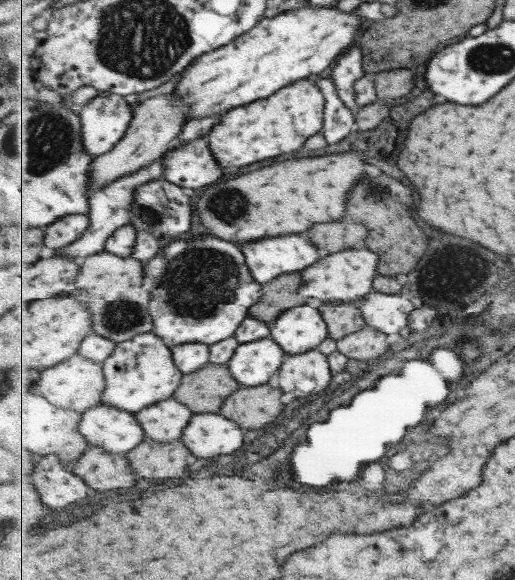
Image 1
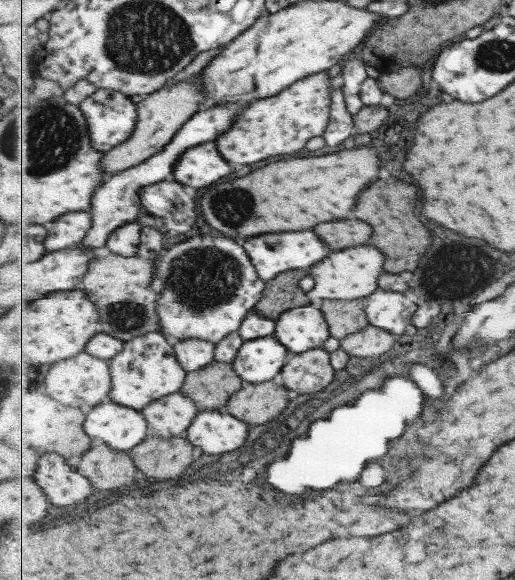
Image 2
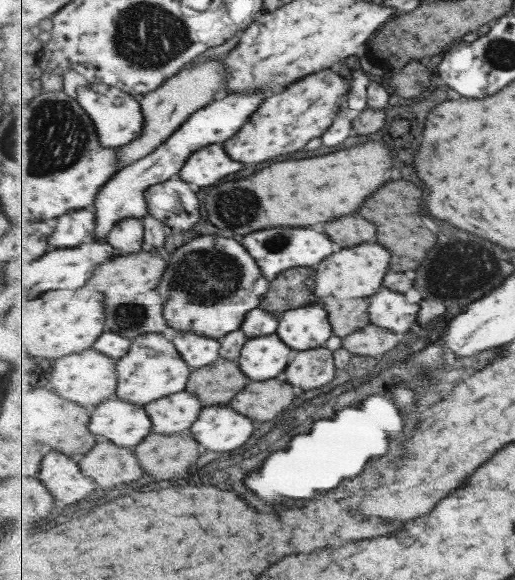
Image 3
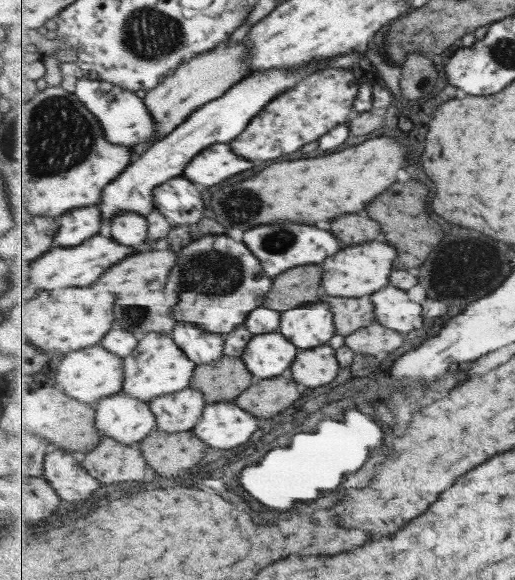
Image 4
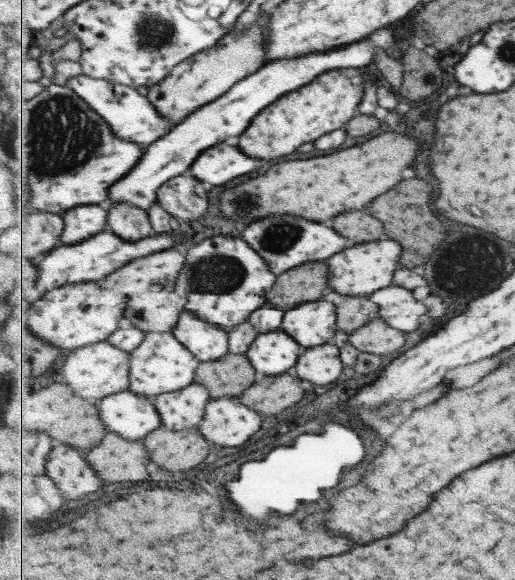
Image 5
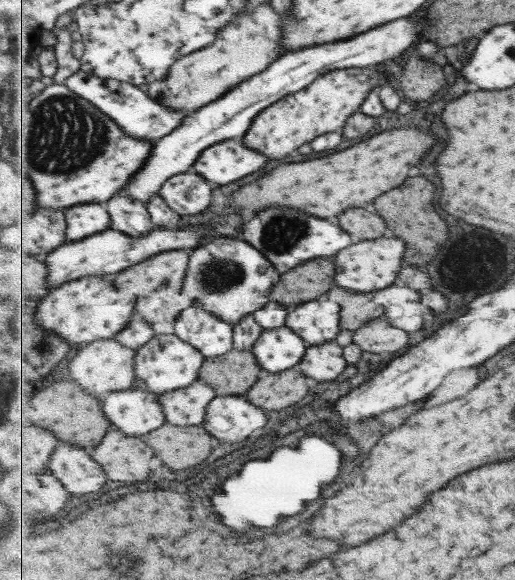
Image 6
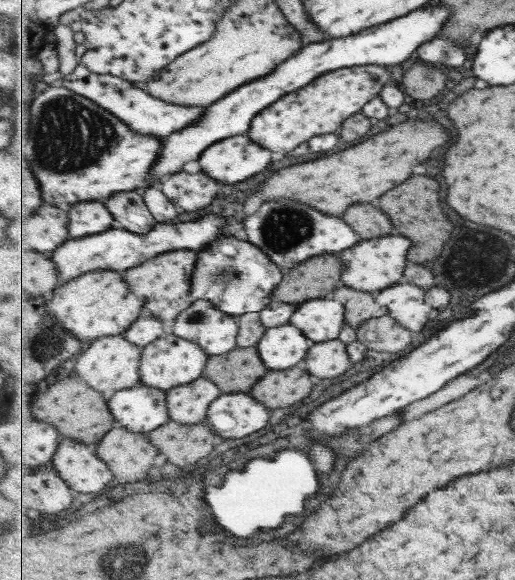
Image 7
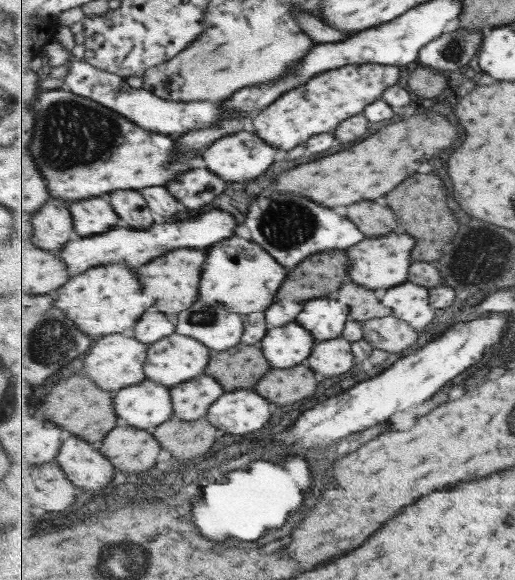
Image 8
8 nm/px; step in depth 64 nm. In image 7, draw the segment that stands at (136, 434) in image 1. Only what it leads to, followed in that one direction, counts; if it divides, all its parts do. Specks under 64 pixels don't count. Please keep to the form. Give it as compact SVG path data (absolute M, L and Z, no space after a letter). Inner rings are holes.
M140 384L108 396L111 414L131 432L148 433L170 421L166 392Z

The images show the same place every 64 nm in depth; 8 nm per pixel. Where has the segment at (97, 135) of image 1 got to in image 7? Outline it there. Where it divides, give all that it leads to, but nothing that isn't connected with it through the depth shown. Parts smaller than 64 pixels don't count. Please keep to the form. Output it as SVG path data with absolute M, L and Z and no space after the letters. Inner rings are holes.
M80 64L69 76L65 76L59 82L69 90L90 98L93 102L105 110L111 111L117 118L130 126L137 134L150 134L165 139L178 130L186 129L194 125L205 113L209 106L181 106L171 102L165 102L161 98L155 98L149 91L137 86L127 79L111 74L97 74L88 66Z

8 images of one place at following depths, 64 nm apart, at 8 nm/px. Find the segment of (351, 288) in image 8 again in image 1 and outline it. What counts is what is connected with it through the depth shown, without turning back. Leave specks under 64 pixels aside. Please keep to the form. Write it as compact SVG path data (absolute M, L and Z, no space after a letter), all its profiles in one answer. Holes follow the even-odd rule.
M327 302L317 307L327 324L327 339L339 340L368 324L358 302Z

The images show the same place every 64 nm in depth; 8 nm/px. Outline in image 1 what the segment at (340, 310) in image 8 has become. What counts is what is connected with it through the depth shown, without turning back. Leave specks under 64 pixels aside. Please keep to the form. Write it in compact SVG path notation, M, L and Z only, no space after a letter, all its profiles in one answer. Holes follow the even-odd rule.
M305 304L283 311L271 327L270 336L289 356L316 349L329 336L319 310Z

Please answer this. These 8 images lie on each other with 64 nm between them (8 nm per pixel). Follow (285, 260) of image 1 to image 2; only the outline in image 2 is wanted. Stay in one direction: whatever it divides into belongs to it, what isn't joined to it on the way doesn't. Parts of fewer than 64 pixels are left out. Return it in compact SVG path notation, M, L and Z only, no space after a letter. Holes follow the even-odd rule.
M313 230L305 232L275 232L275 234L261 234L245 242L247 252L259 273L259 278L265 281L273 280L281 273L291 270L305 270L318 265L325 256L331 254L328 244L323 244L321 238Z

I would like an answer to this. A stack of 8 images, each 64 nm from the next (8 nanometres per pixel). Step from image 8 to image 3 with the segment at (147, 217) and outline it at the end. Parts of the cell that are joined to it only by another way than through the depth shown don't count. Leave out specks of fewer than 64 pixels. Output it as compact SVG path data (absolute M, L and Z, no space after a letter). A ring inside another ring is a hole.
M141 217L126 218L110 232L107 241L121 255L132 255L143 250L145 227Z

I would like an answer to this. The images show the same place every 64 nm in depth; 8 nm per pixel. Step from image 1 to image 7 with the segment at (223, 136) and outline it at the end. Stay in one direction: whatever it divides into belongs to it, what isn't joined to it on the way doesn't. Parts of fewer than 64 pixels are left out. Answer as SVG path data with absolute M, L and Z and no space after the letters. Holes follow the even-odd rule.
M379 65L355 66L324 73L305 89L287 94L269 109L263 109L254 118L248 134L254 142L267 146L267 150L291 152L317 134L337 132L349 116L362 112L364 106L379 96L387 85L397 83L399 74L397 68Z

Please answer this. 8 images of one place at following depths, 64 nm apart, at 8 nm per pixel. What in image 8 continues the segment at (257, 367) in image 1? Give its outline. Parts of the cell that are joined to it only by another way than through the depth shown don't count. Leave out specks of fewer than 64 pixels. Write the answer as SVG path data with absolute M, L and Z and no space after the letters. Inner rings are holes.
M295 320L285 326L269 329L259 345L272 368L291 369L310 358L317 342L311 331Z

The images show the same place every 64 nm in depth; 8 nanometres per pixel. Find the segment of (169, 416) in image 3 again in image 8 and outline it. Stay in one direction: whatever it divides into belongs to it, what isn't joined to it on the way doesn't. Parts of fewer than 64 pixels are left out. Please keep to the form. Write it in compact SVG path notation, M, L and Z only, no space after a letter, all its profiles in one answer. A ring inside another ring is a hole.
M202 374L171 388L174 410L179 419L198 421L207 417L210 406L226 393L223 384L214 375Z

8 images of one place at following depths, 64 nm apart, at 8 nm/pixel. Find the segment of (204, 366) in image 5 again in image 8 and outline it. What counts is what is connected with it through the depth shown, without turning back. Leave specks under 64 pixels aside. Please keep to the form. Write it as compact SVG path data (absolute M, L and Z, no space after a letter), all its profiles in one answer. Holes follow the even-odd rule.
M239 343L223 352L213 352L206 374L214 375L226 392L255 389L273 368L262 347Z

